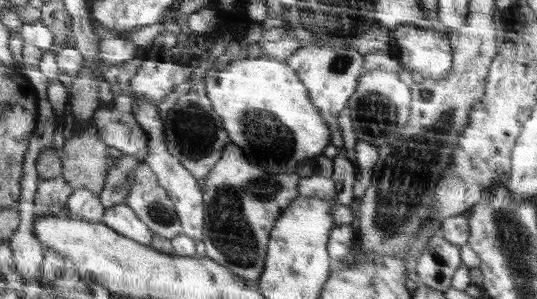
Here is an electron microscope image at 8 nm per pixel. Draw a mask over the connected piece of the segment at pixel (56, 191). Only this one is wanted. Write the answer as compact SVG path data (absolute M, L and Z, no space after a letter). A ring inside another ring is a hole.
M62 176L46 181L41 180L34 199L35 216L53 216L54 212L65 210L72 192L71 186Z

